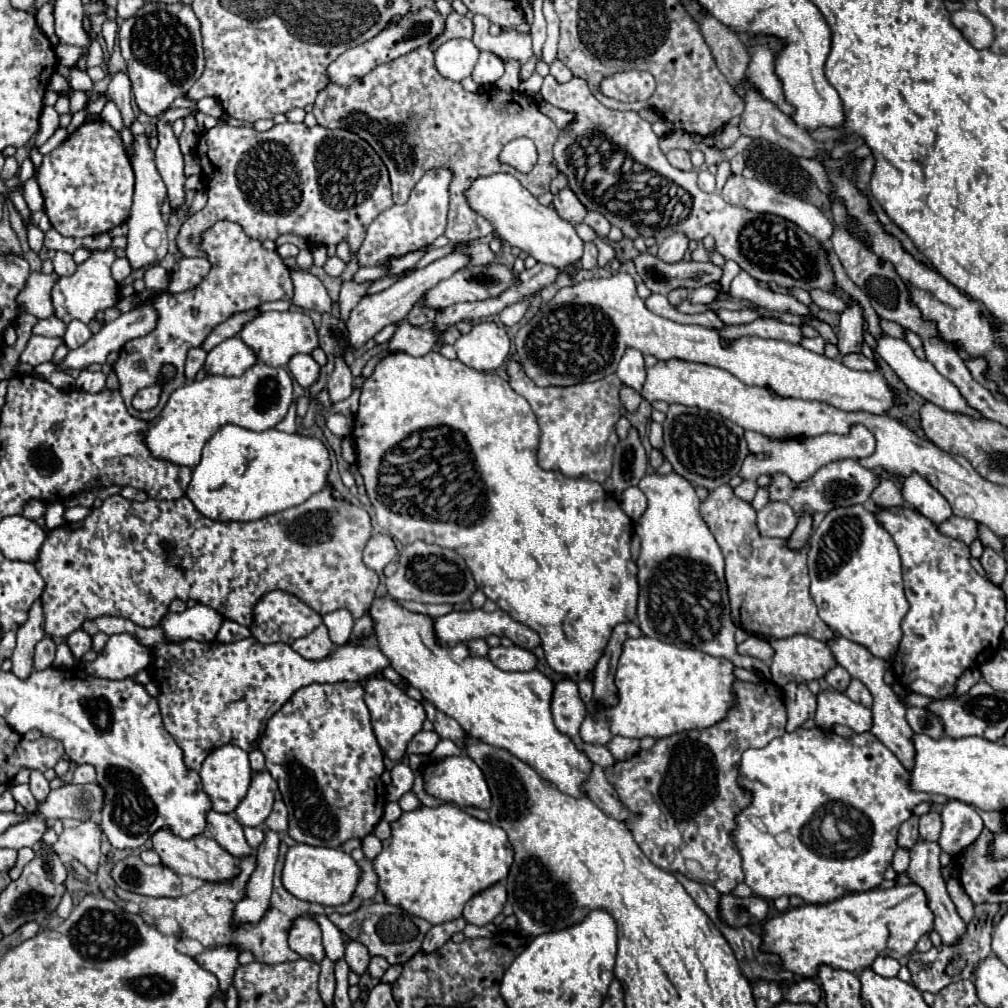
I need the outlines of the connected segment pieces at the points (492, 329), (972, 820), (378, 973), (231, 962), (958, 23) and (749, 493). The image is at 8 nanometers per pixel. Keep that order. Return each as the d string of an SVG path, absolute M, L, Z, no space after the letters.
M477 322L469 334L455 342L457 358L479 372L495 372L509 356L509 336L493 322Z
M949 800L941 810L941 818L943 830L939 836L939 846L947 854L959 854L963 848L975 842L985 828L977 810L961 800Z
M375 956L375 958L371 958L369 974L371 974L373 978L381 978L381 976L385 974L385 970L387 970L387 968L389 968L387 960L385 960L385 958L381 958L381 956Z
M219 946L219 948L211 948L205 950L203 954L195 956L195 960L209 972L213 972L219 980L221 992L227 992L229 984L233 982L233 974L237 964L237 950L233 946Z
M961 8L951 14L951 24L955 28L959 28L959 32L965 36L965 40L973 48L983 50L983 48L989 48L989 44L993 42L993 26L979 12L971 12L967 8Z
M745 480L741 486L735 488L735 494L737 494L741 500L747 500L747 502L753 500L755 492L757 492L757 484L755 484L755 480Z

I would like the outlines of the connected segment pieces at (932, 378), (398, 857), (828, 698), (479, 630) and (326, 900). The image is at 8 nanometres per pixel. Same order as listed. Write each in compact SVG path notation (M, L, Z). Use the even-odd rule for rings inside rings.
M881 334L881 336L877 338L875 354L877 354L881 360L885 360L885 362L893 368L893 372L903 380L903 384L905 384L909 390L917 392L917 394L923 396L927 402L933 402L933 404L937 404L939 408L949 410L949 412L961 412L961 414L969 414L969 416L973 416L973 418L981 418L981 414L979 414L977 410L973 410L971 406L967 406L967 402L965 402L965 398L959 394L959 390L957 390L947 378L943 378L943 376L935 370L935 366L933 366L929 360L921 360L921 358L915 356L915 352L911 350L911 346L909 346L903 338L891 338L891 336L887 336L887 334Z
M443 804L437 808L421 806L413 812L403 812L401 818L391 824L391 830L391 838L383 842L383 852L373 860L381 890L389 904L401 906L405 912L419 916L431 924L457 920L471 896L491 888L491 884L497 884L509 876L513 852L505 830L491 822L471 818L455 804Z
M819 692L815 724L823 730L833 724L849 726L853 732L863 734L871 730L871 708L855 704L841 692Z
M469 610L451 612L447 616L435 618L435 634L441 646L455 646L459 642L469 642L473 638L487 638L491 634L507 636L517 646L525 648L525 624L513 620L505 610L495 612Z
M295 844L289 848L283 866L283 886L299 900L317 904L345 904L353 896L353 888L359 880L357 862L335 848L317 848L309 844Z

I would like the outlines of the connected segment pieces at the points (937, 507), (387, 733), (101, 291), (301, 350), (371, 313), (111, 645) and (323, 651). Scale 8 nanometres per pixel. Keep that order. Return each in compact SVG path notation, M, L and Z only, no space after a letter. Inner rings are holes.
M911 474L903 480L903 498L911 508L925 514L935 524L941 524L953 516L947 500L919 474Z
M373 676L373 678L369 678L365 682L365 704L367 704L369 712L371 712L373 732L377 736L377 742L379 742L383 754L387 758L391 758L393 762L399 762L405 756L409 740L417 732L421 732L421 726L425 722L425 710L423 710L421 702L409 698L399 686L395 686L387 678Z
M91 252L89 260L77 266L73 276L59 278L51 290L53 306L55 306L55 316L69 324L73 318L89 324L97 312L103 312L119 302L119 284L111 276L111 264L115 260L115 252Z
M301 310L287 312L263 312L239 332L239 338L255 350L257 358L269 366L287 366L295 354L311 354L319 346L319 336L313 326L313 320ZM299 312L299 314L297 314Z
M451 252L445 258L439 258L439 260L431 262L429 266L425 266L421 270L415 270L413 274L401 278L399 282L395 282L387 290L383 290L379 294L373 294L373 296L363 296L361 302L351 310L351 316L347 320L349 344L353 348L361 348L369 338L373 338L385 326L405 320L405 316L411 312L411 308L423 298L423 292L427 292L427 288L433 288L435 284L439 284L439 280L451 278L455 272L463 270L469 264L469 260L471 260L471 256L467 256L465 252Z
M115 634L107 640L99 656L85 664L85 672L105 680L125 680L145 670L151 660L149 648L141 646L131 634Z
M321 624L321 626L315 628L309 636L295 640L291 648L293 648L297 654L301 654L303 658L307 658L307 660L321 660L321 658L325 658L325 656L329 654L327 648L333 648L333 644L329 642L327 628Z

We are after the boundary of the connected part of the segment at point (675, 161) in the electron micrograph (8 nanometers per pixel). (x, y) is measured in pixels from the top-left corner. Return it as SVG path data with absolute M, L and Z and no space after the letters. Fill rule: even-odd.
M671 150L671 152L667 154L667 160L669 160L675 168L679 168L679 170L691 170L691 168L693 168L687 150Z

